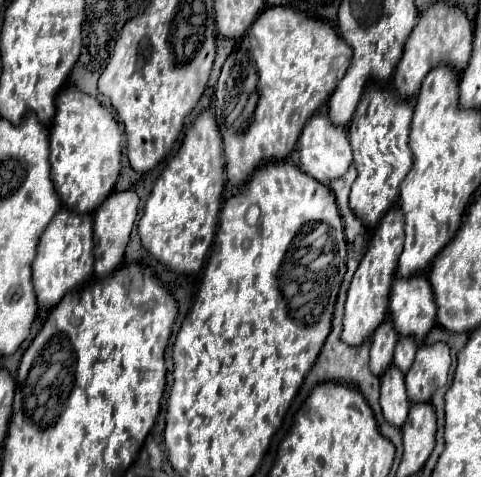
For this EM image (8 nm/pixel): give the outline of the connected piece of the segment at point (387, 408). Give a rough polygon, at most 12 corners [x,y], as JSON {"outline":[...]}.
{"outline":[[390,366],[380,378],[380,406],[402,428],[410,400],[404,374]]}

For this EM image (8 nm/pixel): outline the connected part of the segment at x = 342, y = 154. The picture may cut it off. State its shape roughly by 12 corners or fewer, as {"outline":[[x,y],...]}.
{"outline":[[314,114],[298,140],[302,170],[318,182],[352,162],[348,130]]}

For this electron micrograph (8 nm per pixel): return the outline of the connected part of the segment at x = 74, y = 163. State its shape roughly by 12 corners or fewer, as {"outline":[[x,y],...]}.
{"outline":[[76,86],[56,98],[52,182],[94,212],[114,190],[122,132]]}

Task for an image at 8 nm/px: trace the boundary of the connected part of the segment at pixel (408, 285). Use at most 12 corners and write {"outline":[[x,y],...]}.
{"outline":[[426,274],[394,278],[390,316],[422,340],[436,324]]}

